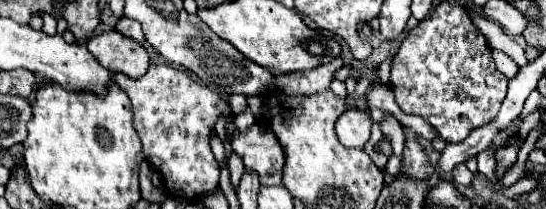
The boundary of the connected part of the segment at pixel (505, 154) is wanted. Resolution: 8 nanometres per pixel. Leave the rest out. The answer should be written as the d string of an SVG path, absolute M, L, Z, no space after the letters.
M520 142L518 148L516 148L516 146L508 146L508 148L496 150L496 162L498 162L498 166L510 168L510 166L516 162L516 158L518 158L518 150L520 150L520 148L522 148L522 142Z

